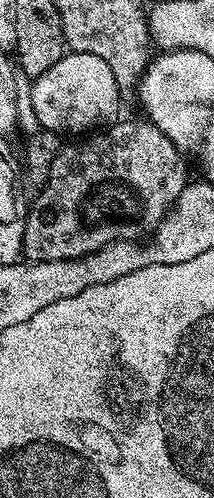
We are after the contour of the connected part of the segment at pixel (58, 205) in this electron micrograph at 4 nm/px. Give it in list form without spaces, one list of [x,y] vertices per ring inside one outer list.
[[[122,121],[88,136],[88,141],[79,139],[76,145],[64,144],[60,148],[49,167],[46,181],[36,192],[40,193],[31,210],[25,213],[22,256],[26,260],[75,261],[114,241],[139,241],[154,233],[161,219],[171,210],[189,183],[184,154],[150,121]]]

